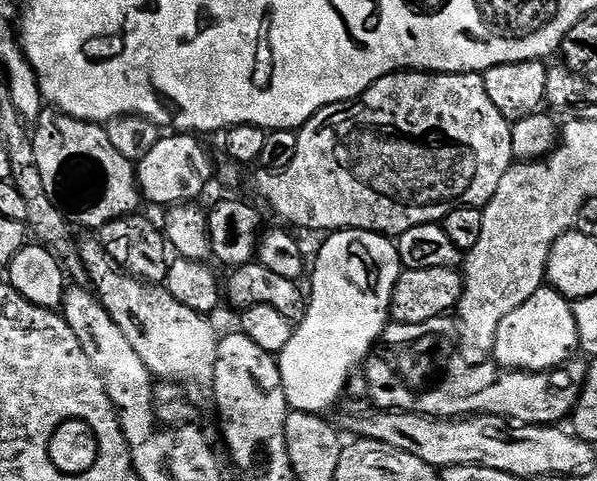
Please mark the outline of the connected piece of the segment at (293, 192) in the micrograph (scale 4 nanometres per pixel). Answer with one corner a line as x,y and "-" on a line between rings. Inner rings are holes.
398,72
383,76
379,81
373,82
359,98
352,102
336,102
324,106
311,120
307,120
300,130
296,131
297,147
295,160
287,164
282,170
260,171
257,178
257,194
282,218
290,227
298,226
301,230
325,230
336,232
338,230
373,230
377,234
386,236
400,236
416,226
428,226
444,220
453,206
475,206
484,208
495,196
495,188
507,176
510,166
515,159
511,148
511,123
491,104
491,96
487,96
484,77
475,74
442,74
440,72

